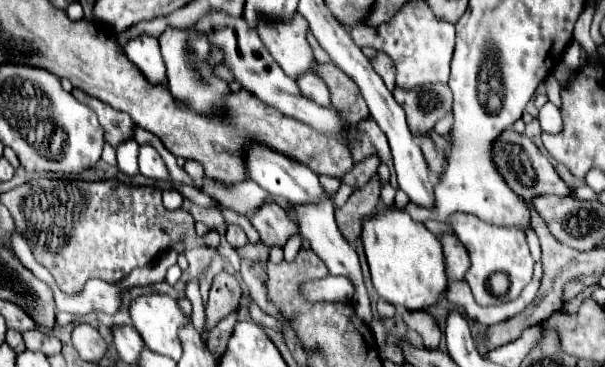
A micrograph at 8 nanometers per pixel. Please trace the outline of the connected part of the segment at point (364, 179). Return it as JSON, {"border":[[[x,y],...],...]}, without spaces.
{"border":[[[372,155],[368,159],[364,159],[364,161],[358,161],[358,163],[354,163],[352,171],[342,177],[342,183],[348,183],[348,185],[360,189],[360,187],[364,187],[370,181],[370,177],[376,173],[378,165],[380,165],[380,157],[378,155]]]}

